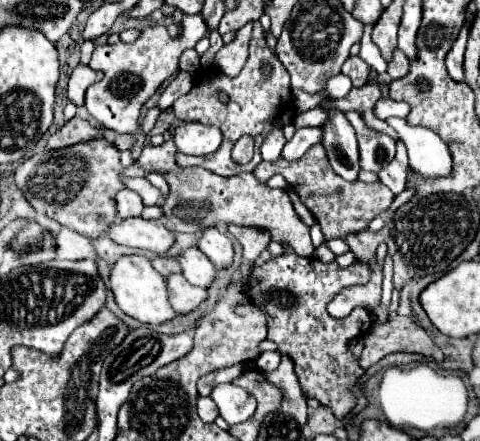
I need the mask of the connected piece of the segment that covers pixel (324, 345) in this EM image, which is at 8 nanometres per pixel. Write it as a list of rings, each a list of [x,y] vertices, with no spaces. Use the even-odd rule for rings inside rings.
[[[281,245],[283,253],[279,257],[253,265],[247,287],[249,299],[253,305],[263,303],[261,311],[267,315],[269,325],[267,335],[279,345],[281,353],[293,359],[305,397],[317,397],[321,405],[333,409],[335,417],[345,417],[355,407],[351,387],[365,373],[359,361],[347,351],[347,345],[369,331],[371,315],[365,309],[355,309],[349,317],[333,319],[327,313],[327,303],[345,287],[365,285],[371,277],[371,267],[365,261],[355,261],[349,267],[339,267],[335,261],[321,263],[315,257],[297,257],[289,245]]]

